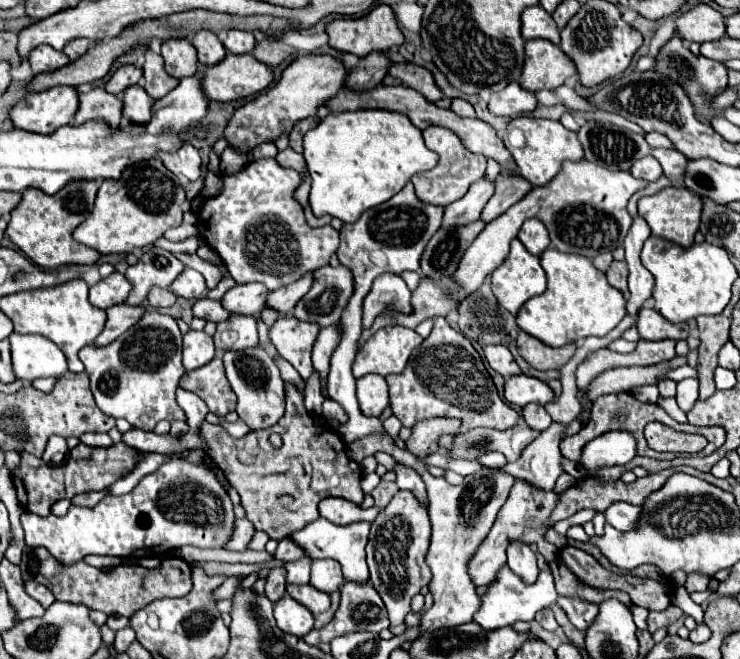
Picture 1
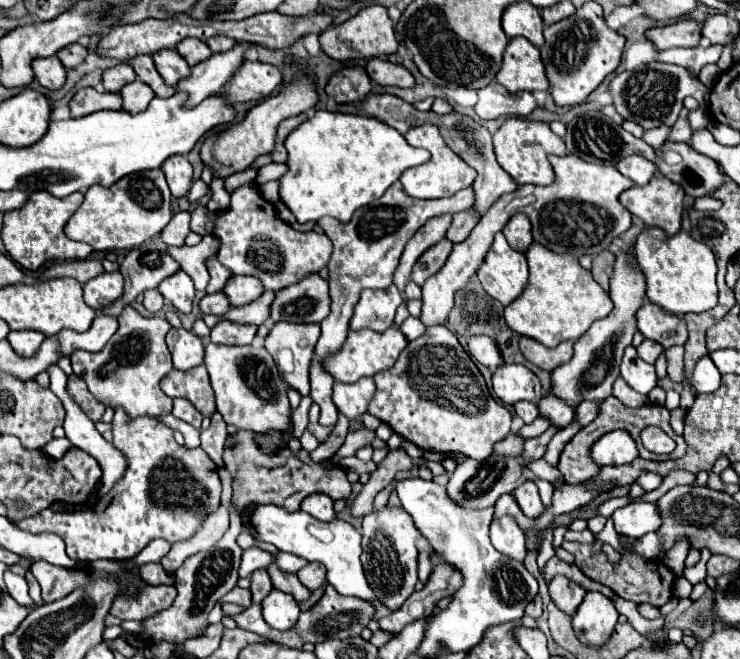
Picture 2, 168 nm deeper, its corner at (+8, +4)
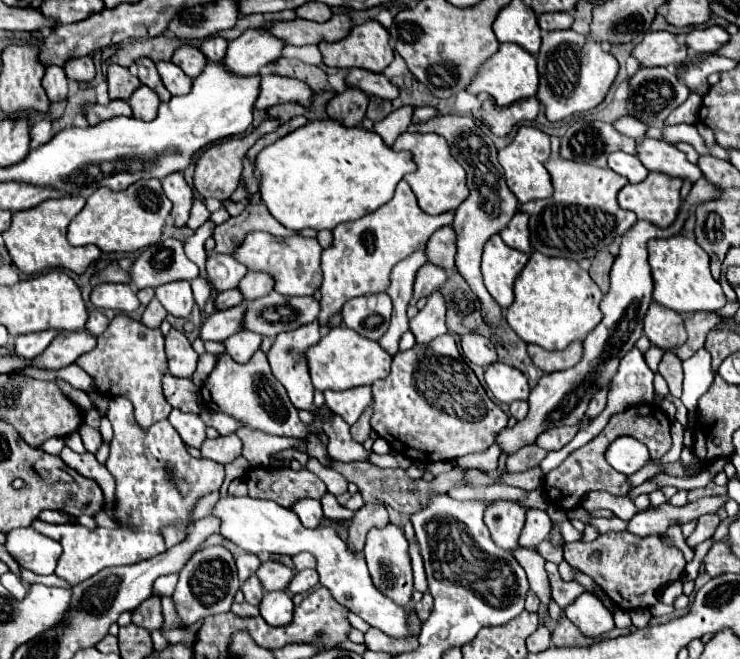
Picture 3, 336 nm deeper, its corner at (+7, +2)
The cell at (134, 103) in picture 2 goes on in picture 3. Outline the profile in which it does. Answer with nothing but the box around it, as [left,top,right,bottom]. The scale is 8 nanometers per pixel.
[129,85,159,121]

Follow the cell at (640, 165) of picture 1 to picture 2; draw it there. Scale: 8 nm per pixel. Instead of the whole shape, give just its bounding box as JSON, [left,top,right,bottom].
[616,155,656,185]

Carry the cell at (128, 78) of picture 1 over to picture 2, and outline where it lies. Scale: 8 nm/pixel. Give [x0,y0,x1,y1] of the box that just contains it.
[102,63,136,93]

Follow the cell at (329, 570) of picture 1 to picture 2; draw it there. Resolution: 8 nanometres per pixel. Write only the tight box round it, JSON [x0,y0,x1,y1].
[296,563,326,591]

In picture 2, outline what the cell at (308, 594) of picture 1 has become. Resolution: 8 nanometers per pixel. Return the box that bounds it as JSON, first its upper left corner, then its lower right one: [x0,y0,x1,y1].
[266,563,310,601]

